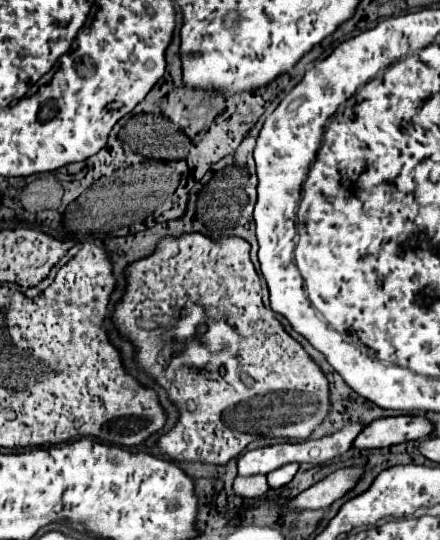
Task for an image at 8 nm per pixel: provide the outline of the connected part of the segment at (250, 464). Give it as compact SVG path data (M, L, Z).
M349 424L347 428L343 428L341 432L335 432L331 436L325 436L325 438L319 438L319 440L303 440L303 442L283 442L283 444L273 444L273 446L265 446L265 448L257 448L257 450L251 450L251 452L245 452L241 458L239 458L239 476L255 476L255 474L269 474L285 464L291 464L291 462L297 462L297 464L303 464L303 462L309 462L309 464L325 464L341 454L345 454L355 436L361 432L363 424Z

